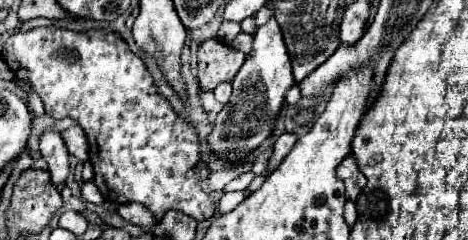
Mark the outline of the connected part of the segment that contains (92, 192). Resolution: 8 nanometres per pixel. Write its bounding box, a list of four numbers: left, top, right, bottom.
[79,181,103,205]

